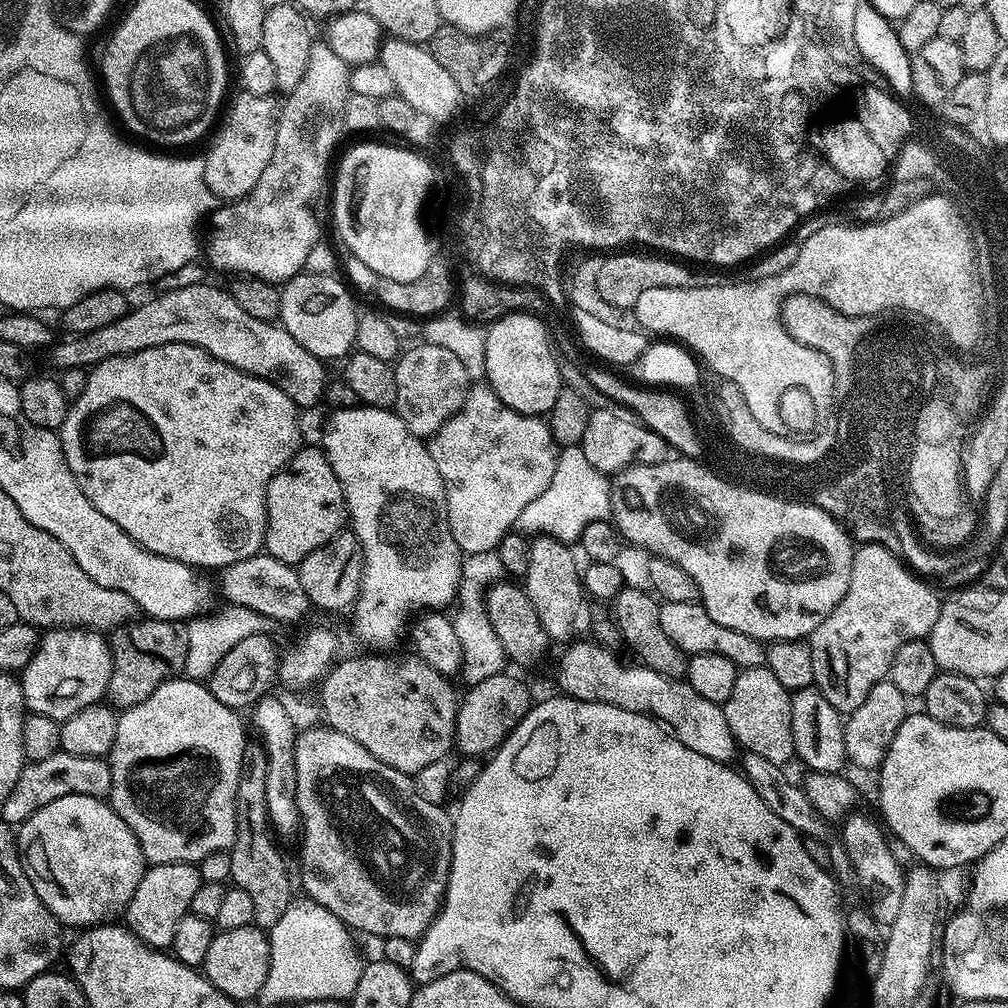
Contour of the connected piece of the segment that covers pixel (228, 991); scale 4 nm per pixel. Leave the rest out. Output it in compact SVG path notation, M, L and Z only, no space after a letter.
M255 923L238 926L238 930L217 931L210 942L210 951L206 954L202 971L208 981L230 999L237 1002L255 1001L270 970L271 945L269 933L263 928L257 928Z

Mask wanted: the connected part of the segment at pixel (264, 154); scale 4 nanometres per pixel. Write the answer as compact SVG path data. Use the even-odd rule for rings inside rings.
M241 91L240 96L232 100L232 105L223 113L218 127L215 129L216 137L208 148L208 153L203 153L204 181L210 191L221 201L235 202L254 190L258 178L262 178L262 170L270 166L270 158L274 154L274 138L276 137L276 121L278 119L278 104L272 96L258 96L249 92Z

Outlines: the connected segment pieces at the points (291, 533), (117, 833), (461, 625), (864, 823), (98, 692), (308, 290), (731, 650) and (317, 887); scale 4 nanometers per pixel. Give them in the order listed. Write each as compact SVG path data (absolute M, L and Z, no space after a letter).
M301 447L270 481L266 494L266 514L268 525L264 531L263 551L283 564L299 565L306 554L318 550L318 546L345 531L348 507L342 486L319 447Z
M70 794L50 802L50 806L42 806L42 810L19 825L16 847L20 850L26 878L30 878L40 901L55 914L61 925L73 924L76 930L87 930L123 917L130 898L134 898L134 890L138 890L138 882L142 882L146 867L140 843L134 838L130 826L118 818L111 803L98 796Z
M479 552L463 557L460 566L460 591L458 603L455 605L456 616L451 617L451 622L461 642L462 658L459 675L464 676L465 685L471 686L478 682L486 682L486 678L494 678L505 671L506 655L502 643L498 640L498 635L495 634L490 624L484 605L486 589L504 575L504 567L502 562L498 562L495 552Z
M855 812L843 817L844 829L839 829L838 835L850 854L859 885L864 886L864 892L868 895L869 902L867 901L866 904L868 911L881 926L887 926L894 922L894 918L898 918L906 869L895 860L888 845L889 837L886 835L881 821L875 815L872 817L867 816L864 812Z
M53 628L45 631L34 658L19 673L20 689L28 712L64 721L78 710L105 699L112 673L112 650L101 633L82 628Z
M305 271L293 276L280 288L279 323L298 346L325 362L343 361L353 351L356 342L358 307L352 301L349 285L343 279L336 279L335 275L315 276Z
M691 600L690 602L663 601L660 604L662 630L670 637L670 642L678 646L689 656L698 654L722 654L722 658L730 658L737 669L762 668L766 664L766 644L758 638L750 638L750 634L741 634L738 630L730 630L730 626L721 626L714 622L710 614L706 614L704 605Z
M321 726L321 728L308 728L299 733L296 737L296 745L294 746L294 766L296 767L296 805L300 811L300 826L298 829L300 836L300 880L298 876L298 884L304 887L303 895L307 899L318 902L322 906L326 906L326 910L330 910L330 914L334 914L345 924L350 930L355 930L357 933L369 932L372 936L383 938L386 936L397 936L398 938L406 938L407 940L419 941L420 937L424 935L426 929L432 924L432 919L435 918L436 913L440 910L440 905L444 902L444 892L448 889L448 875L452 869L452 826L454 823L453 817L448 816L443 811L445 810L441 805L434 802L426 802L426 798L422 798L414 791L414 780L407 772L399 772L394 770L394 766L386 766L386 762L382 762L378 758L374 758L374 754L370 754L370 750L366 750L366 746L358 746L358 742L354 742L354 738L350 738L346 734L342 734L338 730Z

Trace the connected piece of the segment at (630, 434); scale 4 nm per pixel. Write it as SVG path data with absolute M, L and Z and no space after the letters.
M611 402L605 408L593 408L588 413L586 434L579 442L594 470L605 474L619 474L636 464L657 464L673 459L674 453L669 438L654 434L628 408L619 407Z

